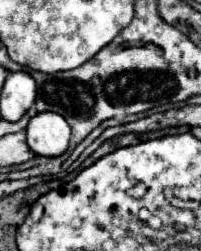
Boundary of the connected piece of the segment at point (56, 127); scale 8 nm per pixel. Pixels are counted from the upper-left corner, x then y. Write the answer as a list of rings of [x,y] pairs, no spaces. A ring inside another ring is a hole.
[[[37,113],[27,125],[27,143],[35,155],[57,157],[69,147],[71,127],[59,113]]]

